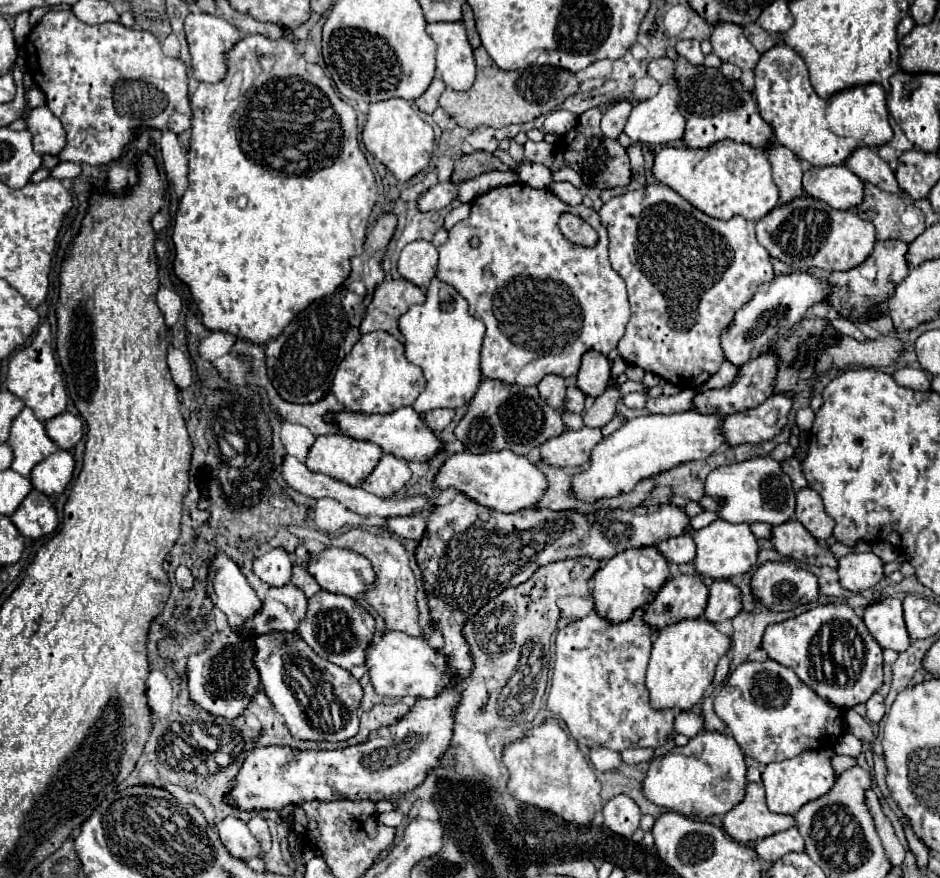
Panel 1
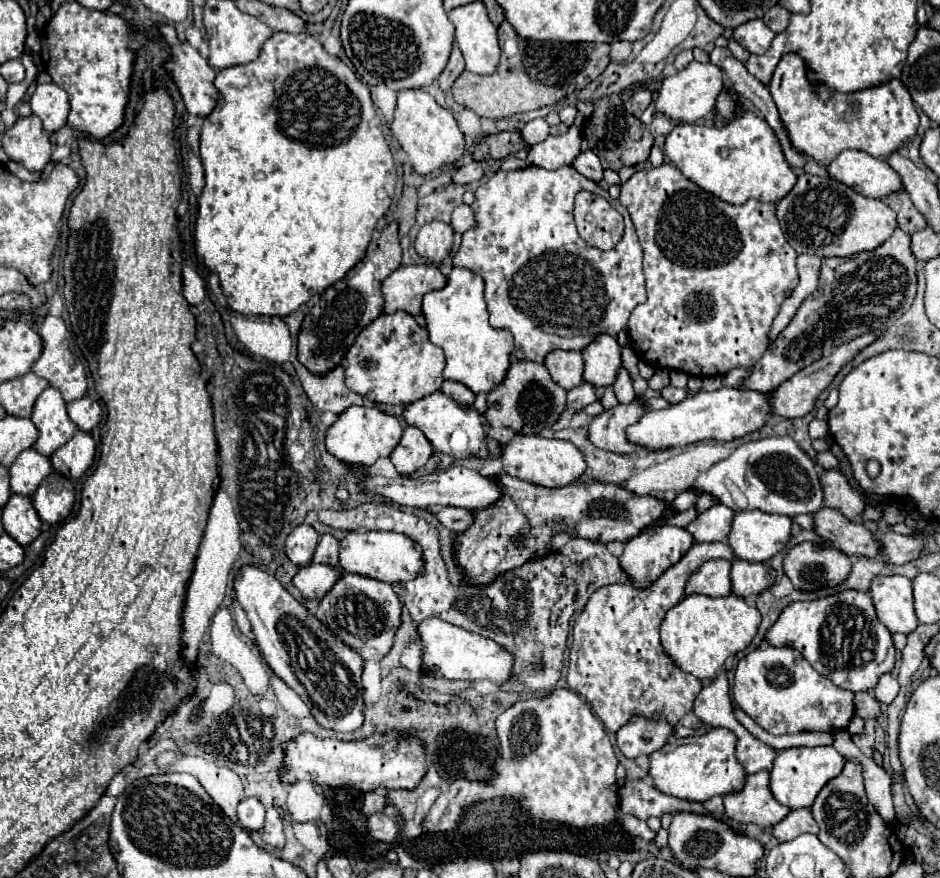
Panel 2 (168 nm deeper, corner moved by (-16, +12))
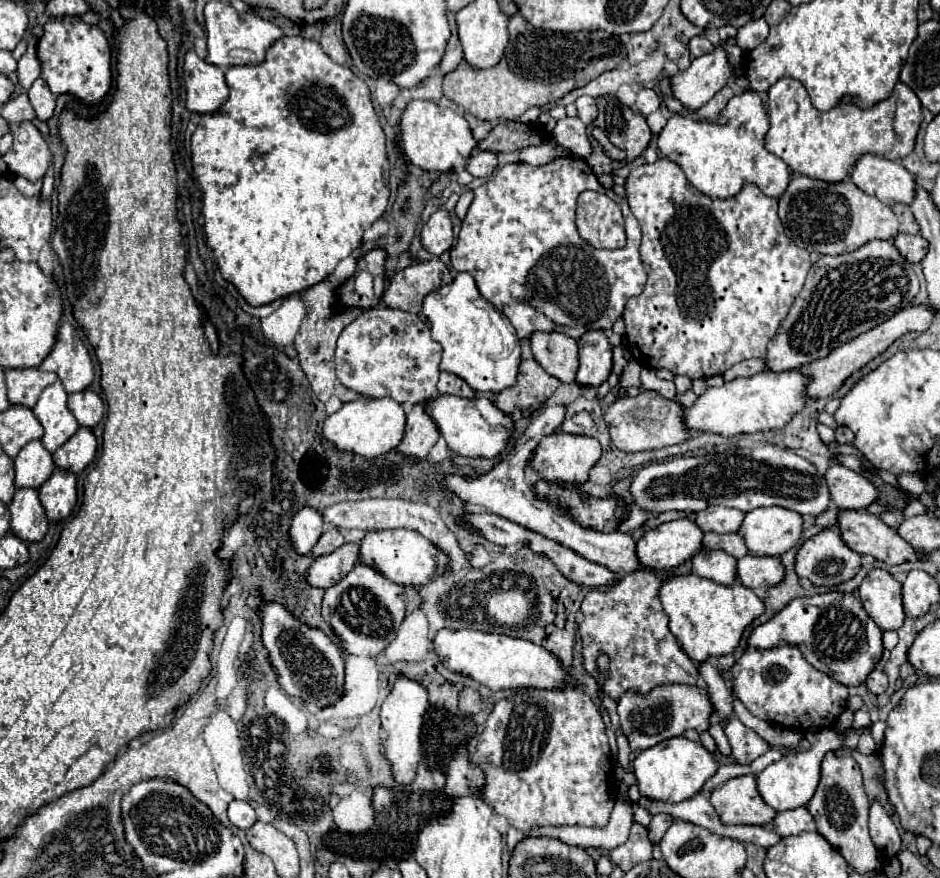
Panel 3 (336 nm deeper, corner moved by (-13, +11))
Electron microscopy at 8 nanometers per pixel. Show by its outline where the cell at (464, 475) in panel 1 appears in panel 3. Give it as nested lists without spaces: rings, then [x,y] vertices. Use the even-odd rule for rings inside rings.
[[[553,433],[537,445],[537,449],[529,459],[529,465],[533,471],[541,473],[541,479],[549,483],[585,483],[589,477],[589,469],[597,463],[599,457],[601,457],[601,445],[597,439],[585,435]]]

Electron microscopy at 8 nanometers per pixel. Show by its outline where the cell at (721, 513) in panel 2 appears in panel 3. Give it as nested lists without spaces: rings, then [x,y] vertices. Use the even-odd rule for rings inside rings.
[[[709,505],[705,511],[695,513],[695,523],[703,533],[737,533],[745,513],[723,505]]]

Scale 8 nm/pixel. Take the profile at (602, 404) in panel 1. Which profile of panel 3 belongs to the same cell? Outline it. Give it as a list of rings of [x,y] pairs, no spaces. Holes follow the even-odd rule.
[[[635,359],[627,361],[627,365],[623,367],[623,373],[619,375],[619,399],[625,397],[625,393],[627,393],[629,387],[633,387],[633,385],[639,387],[641,385],[639,371],[641,371],[641,365]]]

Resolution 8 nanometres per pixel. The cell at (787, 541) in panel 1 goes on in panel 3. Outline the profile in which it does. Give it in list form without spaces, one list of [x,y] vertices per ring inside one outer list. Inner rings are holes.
[[[859,509],[859,511],[839,511],[837,525],[839,525],[839,531],[841,531],[843,543],[849,549],[853,549],[853,551],[857,551],[861,555],[871,555],[877,561],[883,561],[887,565],[899,565],[903,561],[919,559],[919,555],[913,551],[913,547],[897,535],[897,529],[887,527],[879,517],[867,513],[865,509]]]

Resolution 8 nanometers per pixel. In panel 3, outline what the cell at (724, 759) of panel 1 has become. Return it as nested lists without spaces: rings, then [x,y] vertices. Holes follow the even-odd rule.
[[[673,737],[667,739],[651,749],[641,751],[633,761],[633,773],[637,777],[637,787],[641,795],[657,801],[679,803],[685,799],[695,797],[707,779],[715,775],[719,763],[713,753],[709,753],[701,741],[689,741],[687,737]]]

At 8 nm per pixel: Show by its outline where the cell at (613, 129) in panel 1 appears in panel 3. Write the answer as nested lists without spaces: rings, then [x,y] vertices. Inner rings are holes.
[[[641,89],[637,93],[637,103],[635,103],[635,111],[639,113],[651,113],[655,109],[659,109],[661,99],[653,89]]]

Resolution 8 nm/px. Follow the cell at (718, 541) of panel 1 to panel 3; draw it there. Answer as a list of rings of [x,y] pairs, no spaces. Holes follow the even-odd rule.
[[[759,507],[745,515],[739,535],[749,555],[779,557],[801,539],[803,517],[785,507]]]

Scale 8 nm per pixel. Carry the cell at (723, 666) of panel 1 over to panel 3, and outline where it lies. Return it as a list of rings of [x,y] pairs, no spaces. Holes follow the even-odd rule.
[[[725,723],[723,731],[731,745],[731,757],[739,765],[751,765],[757,757],[771,749],[765,739],[761,739],[753,729],[747,729],[743,723]]]

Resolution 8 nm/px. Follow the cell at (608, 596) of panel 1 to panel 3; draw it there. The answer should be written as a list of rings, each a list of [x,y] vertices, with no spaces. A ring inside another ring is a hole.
[[[679,519],[649,529],[637,541],[637,559],[643,567],[671,573],[701,549],[703,533],[691,519]]]

